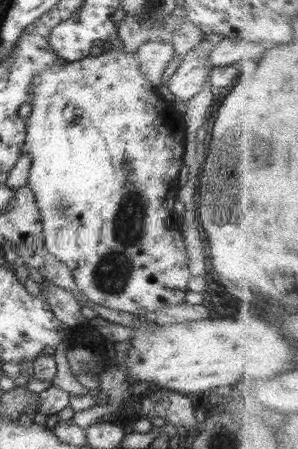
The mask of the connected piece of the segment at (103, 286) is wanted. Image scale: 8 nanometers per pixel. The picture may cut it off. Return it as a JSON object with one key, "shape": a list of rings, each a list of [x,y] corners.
{"shape":[[[126,51],[103,52],[99,56],[88,55],[82,60],[67,61],[60,66],[43,70],[31,83],[30,114],[25,120],[26,136],[24,151],[31,158],[26,186],[33,192],[40,211],[43,228],[43,246],[46,247],[66,268],[70,268],[74,284],[82,296],[94,304],[128,312],[128,314],[151,316],[158,310],[185,303],[188,294],[188,280],[191,277],[188,268],[188,254],[182,237],[180,222],[176,217],[174,206],[179,196],[181,186],[178,186],[178,175],[184,166],[185,124],[183,115],[172,108],[172,103],[166,101],[155,91],[155,85],[146,80],[146,75],[140,70],[135,53]]]}

